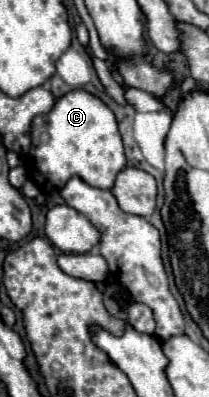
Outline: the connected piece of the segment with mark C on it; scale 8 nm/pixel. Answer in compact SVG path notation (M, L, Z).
M70 90L62 98L56 100L54 108L48 114L36 116L32 120L32 130L30 130L32 146L26 158L26 170L30 180L42 190L42 192L56 192L60 190L68 178L78 176L86 184L110 190L114 184L116 174L126 166L124 158L124 146L120 140L120 132L116 132L116 116L112 116L112 110L94 94L86 90Z

